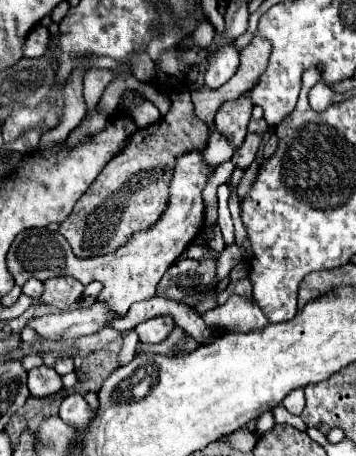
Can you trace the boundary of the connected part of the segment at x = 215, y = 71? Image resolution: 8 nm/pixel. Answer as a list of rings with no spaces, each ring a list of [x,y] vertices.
[[[226,41],[208,55],[204,83],[210,89],[222,87],[236,73],[238,65],[240,65],[240,51],[234,47],[234,41]]]

